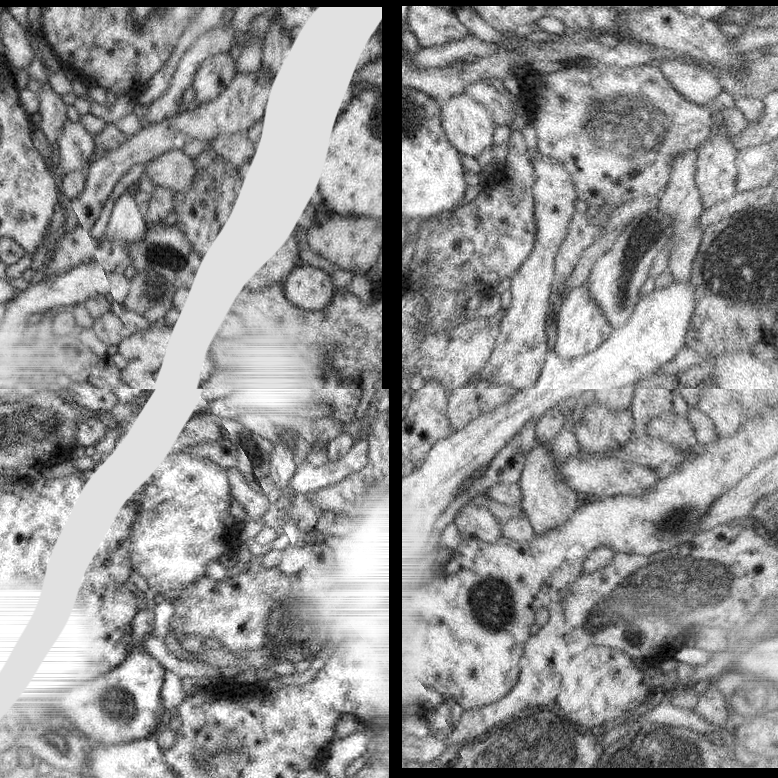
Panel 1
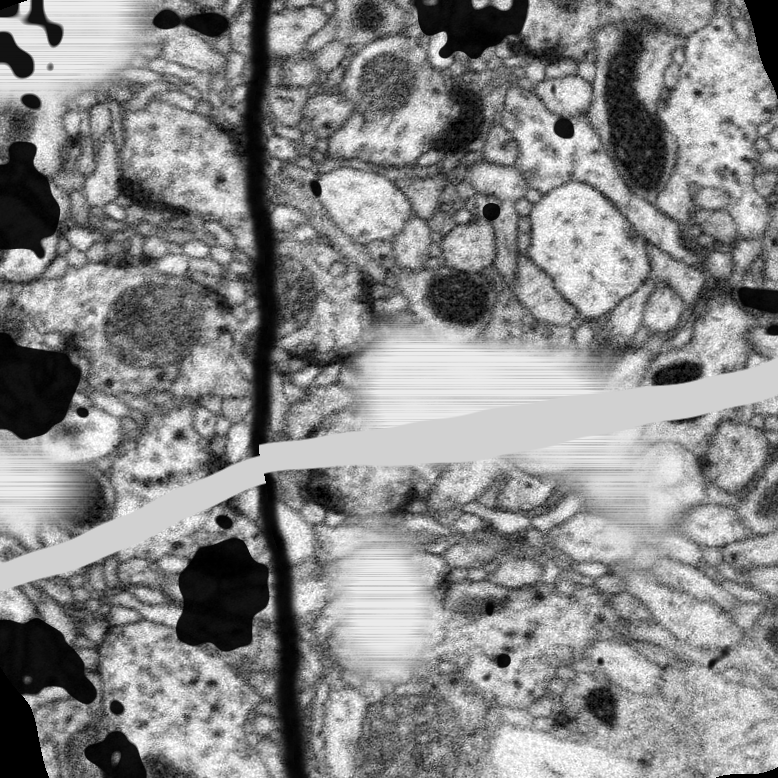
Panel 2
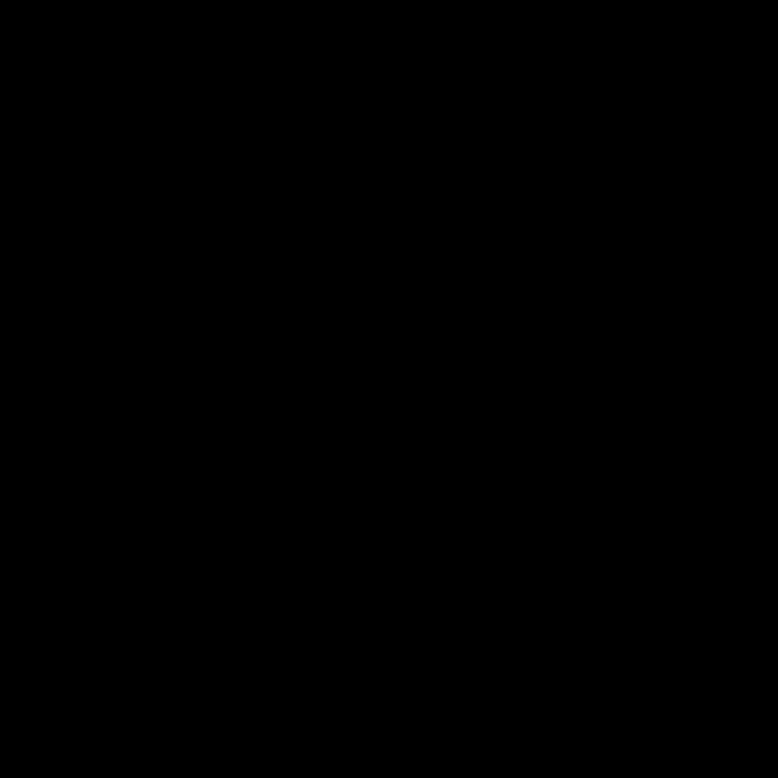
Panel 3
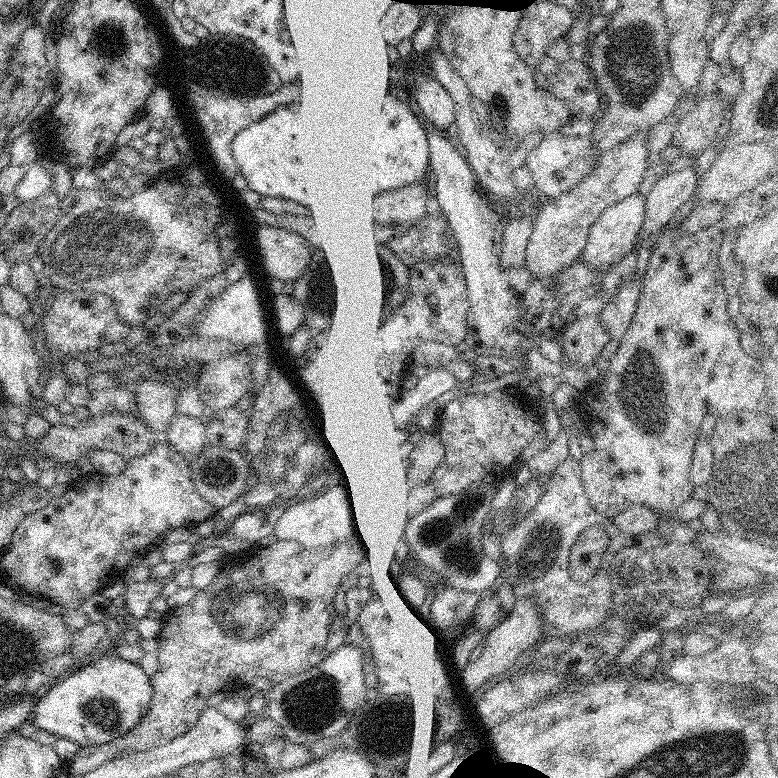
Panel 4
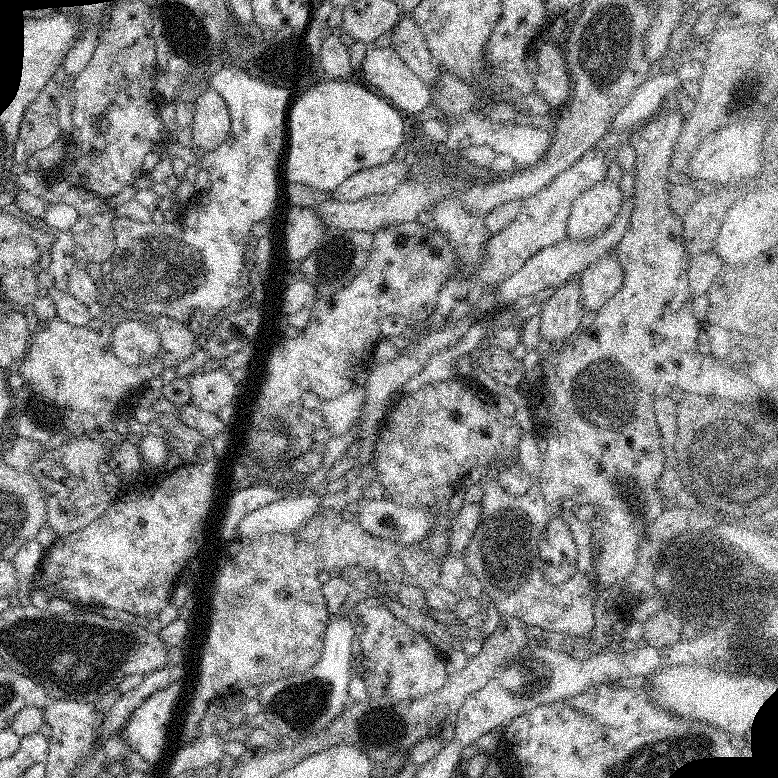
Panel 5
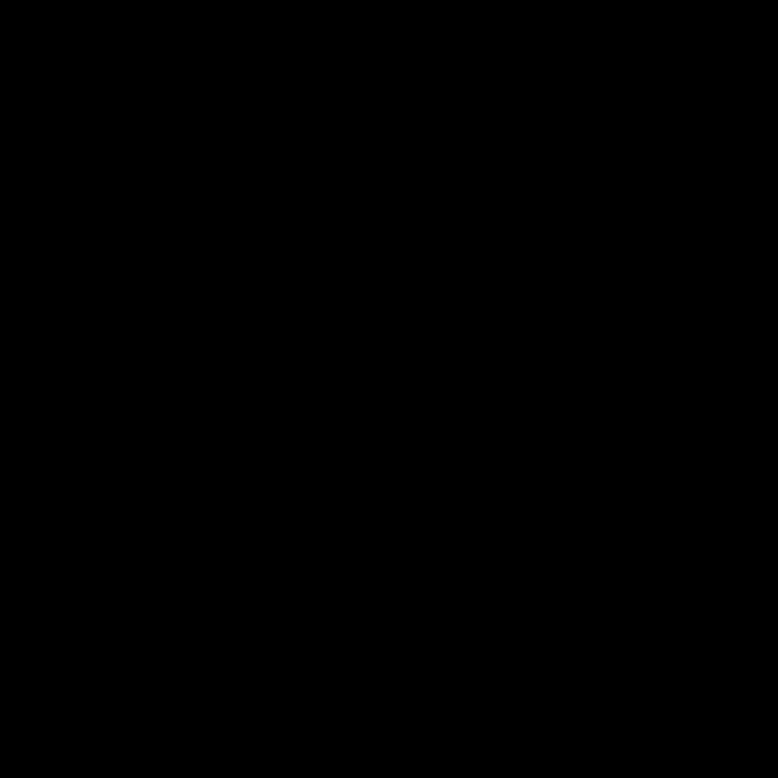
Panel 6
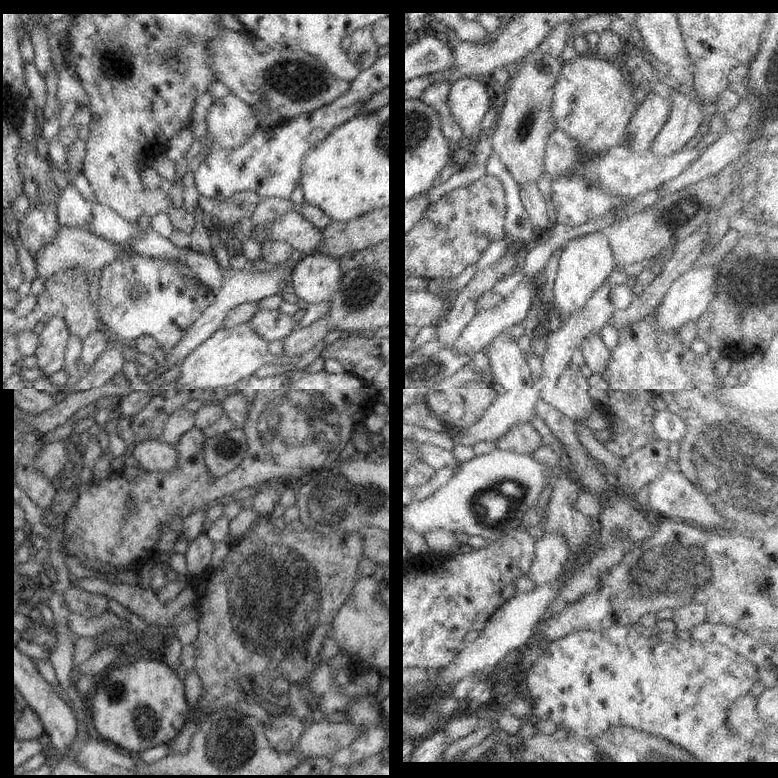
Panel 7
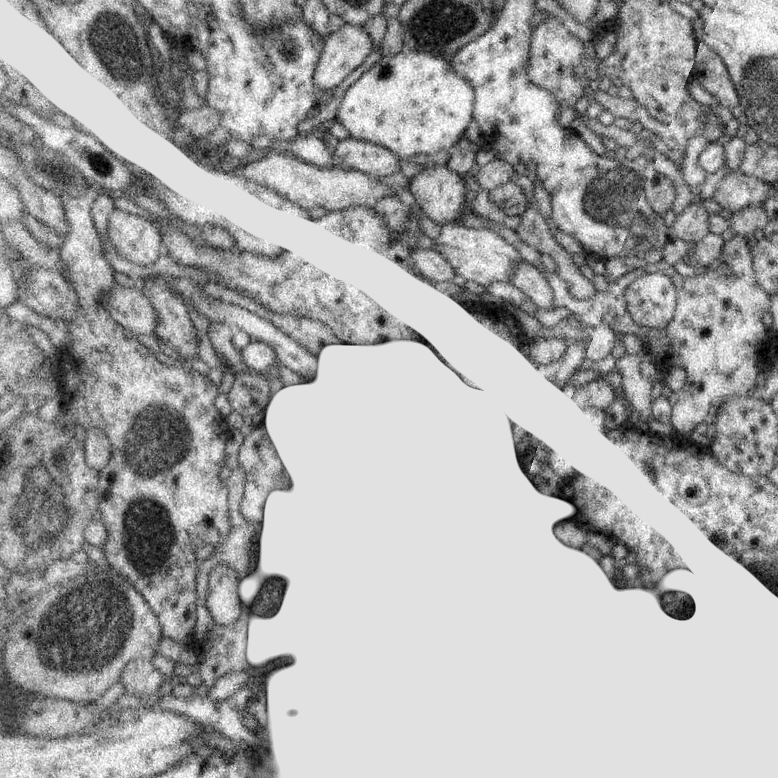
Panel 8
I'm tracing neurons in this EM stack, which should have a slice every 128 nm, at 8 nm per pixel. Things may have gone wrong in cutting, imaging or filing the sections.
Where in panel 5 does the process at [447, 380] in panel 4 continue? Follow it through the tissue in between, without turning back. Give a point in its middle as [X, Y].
[340, 414]

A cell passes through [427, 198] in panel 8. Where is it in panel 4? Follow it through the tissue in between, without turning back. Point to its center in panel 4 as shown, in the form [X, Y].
[279, 253]

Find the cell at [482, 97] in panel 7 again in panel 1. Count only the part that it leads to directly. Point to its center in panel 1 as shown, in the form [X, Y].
[469, 125]

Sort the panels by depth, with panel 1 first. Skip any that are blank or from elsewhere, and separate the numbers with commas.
1, 7, 2, 4, 5, 8

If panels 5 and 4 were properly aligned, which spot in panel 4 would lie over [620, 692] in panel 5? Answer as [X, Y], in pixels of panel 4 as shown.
[639, 699]

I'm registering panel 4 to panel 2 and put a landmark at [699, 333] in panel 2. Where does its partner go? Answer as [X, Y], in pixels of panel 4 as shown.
[474, 79]

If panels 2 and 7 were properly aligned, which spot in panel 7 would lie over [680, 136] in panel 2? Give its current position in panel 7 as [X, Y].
[299, 38]

